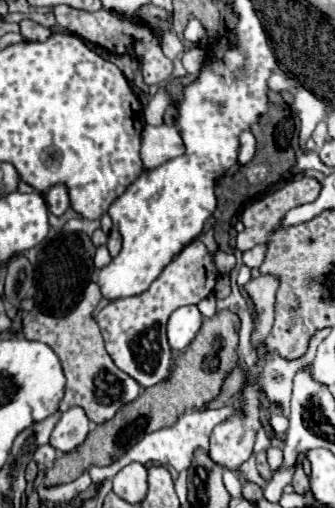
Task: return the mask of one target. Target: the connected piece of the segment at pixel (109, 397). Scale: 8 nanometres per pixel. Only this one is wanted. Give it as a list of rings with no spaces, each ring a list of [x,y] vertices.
[[[90,282],[84,290],[82,300],[78,302],[78,306],[72,312],[68,312],[66,316],[56,318],[56,316],[44,314],[40,308],[34,308],[32,312],[26,312],[22,316],[24,338],[38,340],[38,342],[52,346],[52,350],[56,352],[56,356],[62,362],[62,370],[66,376],[66,390],[64,390],[64,398],[62,398],[60,406],[68,406],[68,408],[72,408],[76,404],[82,406],[86,416],[94,424],[104,424],[118,412],[120,406],[130,404],[142,392],[138,382],[132,380],[122,370],[118,370],[116,364],[112,362],[112,358],[108,356],[108,352],[104,350],[100,328],[92,318],[92,312],[96,308],[96,304],[100,302],[100,298],[102,298],[102,294],[100,294],[98,284]]]

